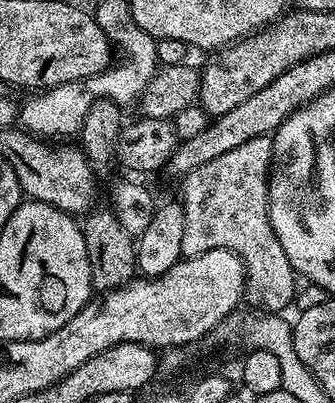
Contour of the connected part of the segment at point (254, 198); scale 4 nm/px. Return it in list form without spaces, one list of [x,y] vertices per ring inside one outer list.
[[[268,136],[245,140],[233,152],[217,156],[182,179],[185,237],[181,239],[183,258],[210,250],[228,250],[243,261],[247,270],[246,301],[259,310],[283,310],[295,301],[297,275],[277,240],[269,220],[269,184],[273,144]]]

